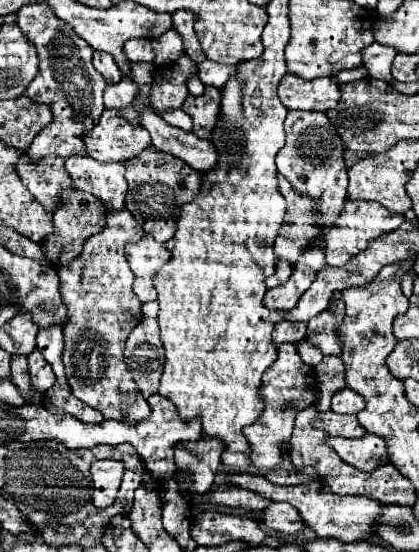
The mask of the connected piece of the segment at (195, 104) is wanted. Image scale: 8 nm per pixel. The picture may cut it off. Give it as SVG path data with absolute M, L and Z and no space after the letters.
M205 86L201 96L187 96L183 102L183 110L193 118L193 132L199 138L209 138L213 132L213 124L217 124L219 116L219 90L213 86Z

